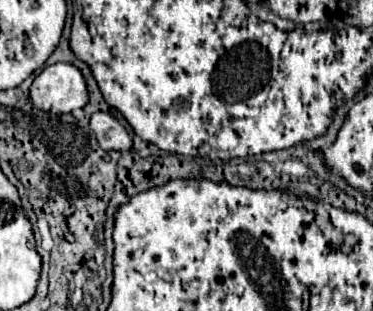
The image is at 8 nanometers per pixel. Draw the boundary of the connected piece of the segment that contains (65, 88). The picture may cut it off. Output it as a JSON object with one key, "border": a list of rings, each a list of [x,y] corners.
{"border":[[[55,63],[45,67],[31,85],[31,101],[35,107],[43,111],[53,111],[53,113],[71,113],[73,109],[83,109],[89,101],[89,91],[87,83],[83,79],[83,73],[69,63]]]}

